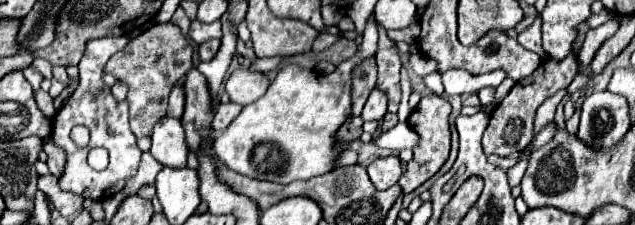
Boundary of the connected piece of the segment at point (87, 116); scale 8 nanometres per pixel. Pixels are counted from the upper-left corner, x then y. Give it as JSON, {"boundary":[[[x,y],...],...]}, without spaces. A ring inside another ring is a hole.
{"boundary":[[[104,36],[100,40],[90,40],[86,46],[86,52],[78,64],[80,68],[80,84],[74,90],[74,94],[70,96],[70,100],[56,112],[54,116],[54,124],[52,124],[52,136],[50,140],[54,142],[54,146],[62,148],[66,152],[66,164],[64,164],[64,172],[60,176],[60,188],[74,192],[82,198],[90,198],[90,200],[102,200],[104,196],[110,198],[116,192],[120,192],[126,184],[128,178],[132,178],[136,174],[138,162],[140,162],[140,150],[136,146],[136,136],[130,130],[128,124],[128,104],[126,102],[116,102],[110,88],[104,86],[102,82],[102,70],[104,64],[110,60],[112,54],[116,54],[118,50],[122,50],[126,46],[128,38],[126,36]],[[74,126],[86,126],[90,130],[90,144],[86,148],[78,148],[72,140],[70,140],[70,130]],[[100,146],[106,148],[110,154],[110,166],[102,172],[96,172],[88,166],[86,156],[90,152],[90,148]]]}

